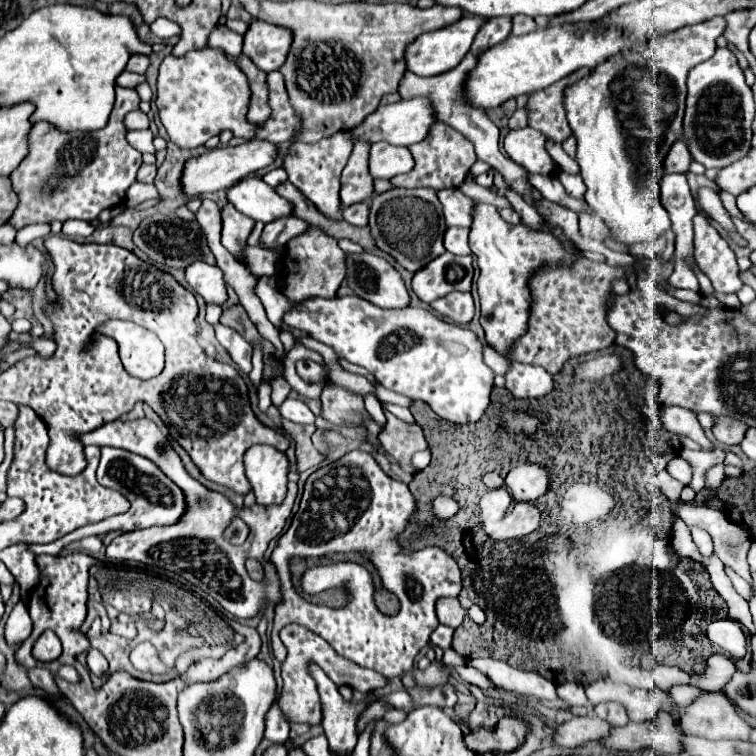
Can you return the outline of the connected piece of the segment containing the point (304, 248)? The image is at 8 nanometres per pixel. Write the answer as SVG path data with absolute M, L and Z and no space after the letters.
M312 226L306 234L300 234L298 238L292 238L286 244L286 256L282 266L282 280L286 284L284 294L294 300L302 302L308 298L334 298L336 290L340 288L344 280L344 252L338 246L338 240L324 234L320 228Z

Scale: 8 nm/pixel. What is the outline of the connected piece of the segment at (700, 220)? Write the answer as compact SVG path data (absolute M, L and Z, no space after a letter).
M700 214L694 216L694 248L696 264L712 280L716 292L736 294L742 288L736 256L730 244Z

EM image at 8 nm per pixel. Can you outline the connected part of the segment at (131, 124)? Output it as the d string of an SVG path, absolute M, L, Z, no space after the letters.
M132 110L132 114L126 114L126 116L124 116L124 126L126 126L128 130L148 128L148 116L146 116L142 110Z

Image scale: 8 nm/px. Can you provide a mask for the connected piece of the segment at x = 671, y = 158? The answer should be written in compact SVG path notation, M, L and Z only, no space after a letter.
M682 140L672 144L672 150L664 158L664 172L686 172L692 162L692 156Z

